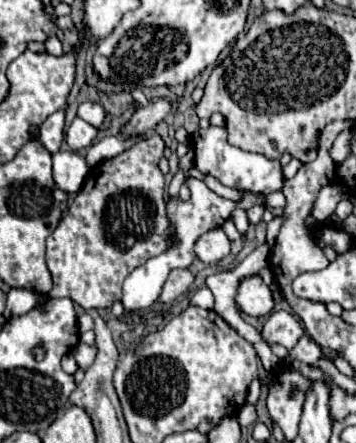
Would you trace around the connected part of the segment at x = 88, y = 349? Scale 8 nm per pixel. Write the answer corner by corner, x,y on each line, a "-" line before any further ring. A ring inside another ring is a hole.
79,343
75,349
73,349
73,357
75,357
75,361
77,361
77,365
79,365
79,369
87,369
91,363
93,363
93,359
95,359
95,347
93,345
85,345
85,343

